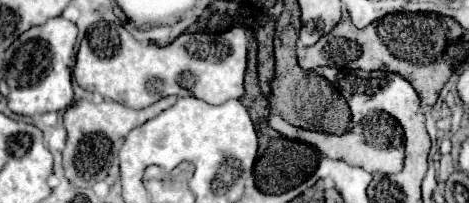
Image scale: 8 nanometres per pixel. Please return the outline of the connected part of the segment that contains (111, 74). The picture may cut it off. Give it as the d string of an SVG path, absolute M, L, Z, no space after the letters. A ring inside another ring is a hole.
M95 23L83 37L73 77L85 91L97 91L103 99L117 101L129 109L145 109L155 101L177 95L197 97L209 105L221 105L243 95L243 73L247 57L245 27L233 27L225 33L183 33L173 43L159 47L139 43L121 23Z

